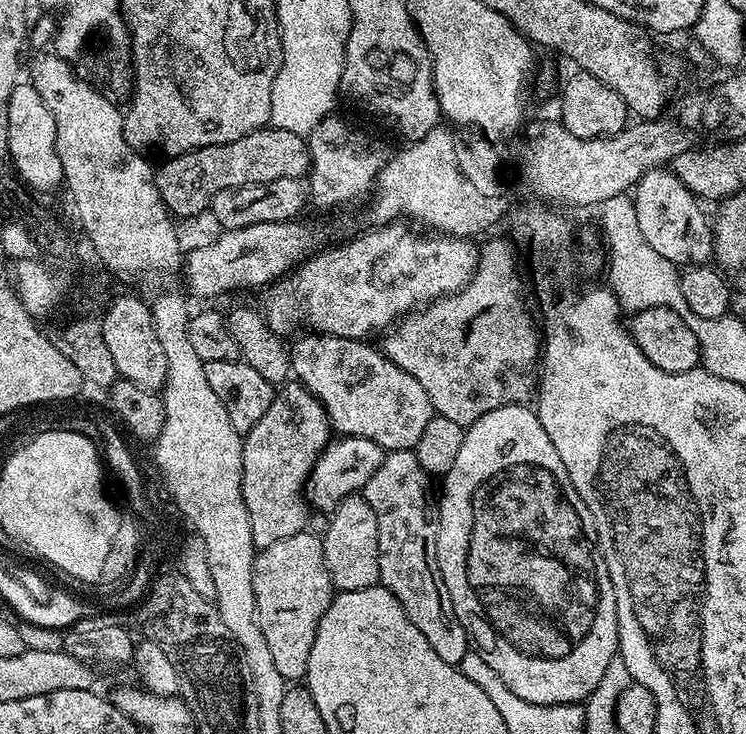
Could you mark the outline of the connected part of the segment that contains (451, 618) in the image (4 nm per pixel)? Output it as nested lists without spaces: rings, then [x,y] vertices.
[[[415,451],[389,452],[382,466],[370,474],[362,494],[378,518],[378,570],[380,584],[406,610],[410,622],[422,630],[442,662],[459,665],[470,650],[470,641],[442,582],[436,557],[436,525],[440,523],[438,496],[432,493],[433,477],[418,462]]]

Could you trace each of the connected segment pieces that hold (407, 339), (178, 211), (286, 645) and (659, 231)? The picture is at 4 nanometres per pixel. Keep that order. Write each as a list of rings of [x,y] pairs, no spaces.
[[[492,240],[479,249],[480,260],[472,281],[461,292],[443,296],[431,304],[408,313],[383,337],[382,351],[394,366],[418,378],[422,390],[432,403],[435,415],[450,418],[462,425],[470,425],[482,414],[511,404],[527,405],[538,388],[538,369],[542,359],[542,336],[524,313],[514,293],[520,288],[516,277],[516,260],[512,248],[504,240]]]
[[[265,126],[234,142],[226,142],[218,146],[202,146],[198,150],[187,152],[181,156],[167,157],[161,164],[164,165],[161,168],[157,167],[154,172],[158,194],[173,217],[180,218],[180,216],[196,216],[199,212],[207,213],[212,207],[212,199],[214,194],[218,194],[218,190],[244,188],[248,184],[274,182],[278,178],[307,177],[312,166],[312,159],[308,157],[305,137],[298,133],[291,133],[289,130]]]
[[[305,530],[290,538],[281,538],[279,542],[270,542],[270,546],[257,551],[254,562],[256,614],[262,626],[262,634],[266,634],[266,643],[270,645],[274,666],[278,666],[278,674],[282,674],[285,682],[300,682],[307,677],[310,646],[314,646],[318,622],[322,622],[322,614],[326,614],[333,595],[332,579],[326,570],[324,542],[317,533],[315,536],[311,530]]]
[[[661,166],[650,170],[636,183],[634,199],[638,210],[638,230],[642,230],[642,238],[662,254],[671,264],[677,266],[691,266],[693,264],[706,264],[713,259],[712,228],[710,220],[704,217],[701,201],[667,167]]]

